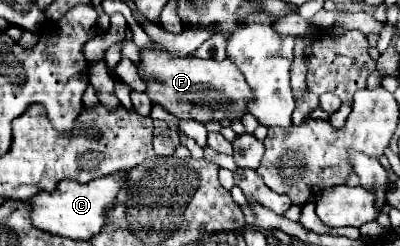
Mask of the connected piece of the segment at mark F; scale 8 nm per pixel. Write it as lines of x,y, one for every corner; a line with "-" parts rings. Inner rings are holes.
143,51
143,61
139,65
141,77
149,81
149,99
159,103
169,113
179,119
195,119
201,123
213,119
241,119
247,113
247,105
253,101
253,91
249,89
243,73
233,65
233,61
223,59
197,59
197,57
177,57
171,59
163,51
-
237,105
237,109
229,107

